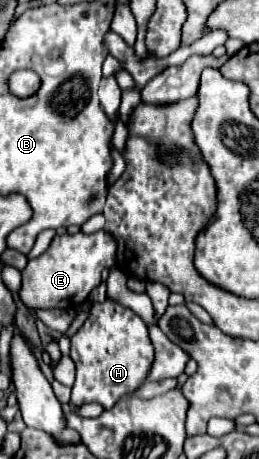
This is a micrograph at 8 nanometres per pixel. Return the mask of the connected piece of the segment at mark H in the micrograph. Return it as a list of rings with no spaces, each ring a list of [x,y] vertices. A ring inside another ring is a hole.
[[[107,299],[105,303],[93,303],[87,321],[71,337],[69,355],[77,365],[71,403],[81,407],[97,401],[105,409],[111,409],[123,395],[131,395],[145,381],[153,363],[153,345],[143,319],[129,307]]]

